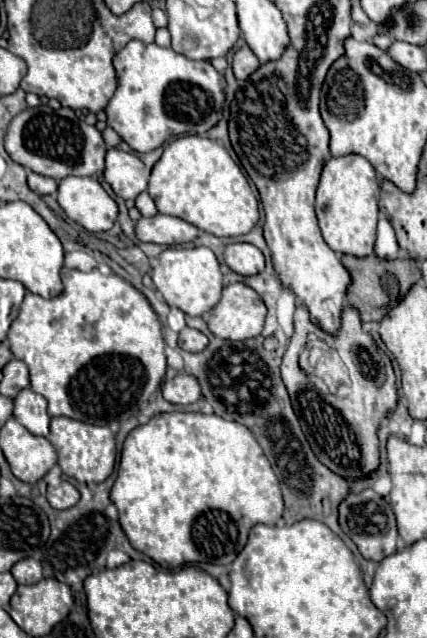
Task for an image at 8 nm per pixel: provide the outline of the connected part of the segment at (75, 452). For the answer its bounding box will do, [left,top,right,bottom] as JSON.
[49,416,117,484]

